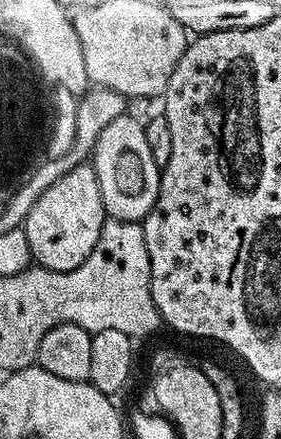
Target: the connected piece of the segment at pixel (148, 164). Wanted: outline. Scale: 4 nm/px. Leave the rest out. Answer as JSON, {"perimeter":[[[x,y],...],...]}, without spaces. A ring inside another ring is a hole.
{"perimeter":[[[125,114],[114,118],[114,122],[110,122],[110,124],[98,134],[96,149],[92,151],[90,163],[92,169],[96,171],[105,213],[114,220],[143,221],[158,198],[160,173],[162,171],[161,165],[156,164],[154,157],[150,155],[150,146],[146,143],[144,124],[141,123],[141,121],[136,121],[135,118],[132,117],[132,114]]]}

